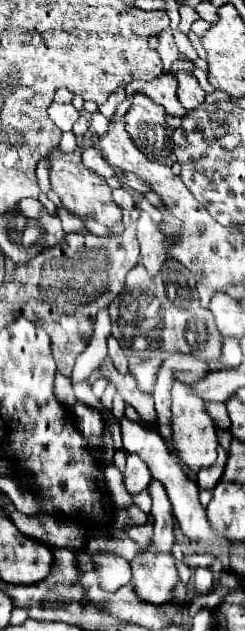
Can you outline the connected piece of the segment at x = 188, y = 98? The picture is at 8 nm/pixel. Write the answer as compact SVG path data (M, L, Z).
M179 70L179 72L175 72L175 78L179 82L177 96L179 96L179 102L183 104L185 110L193 110L205 102L205 92L191 72Z

